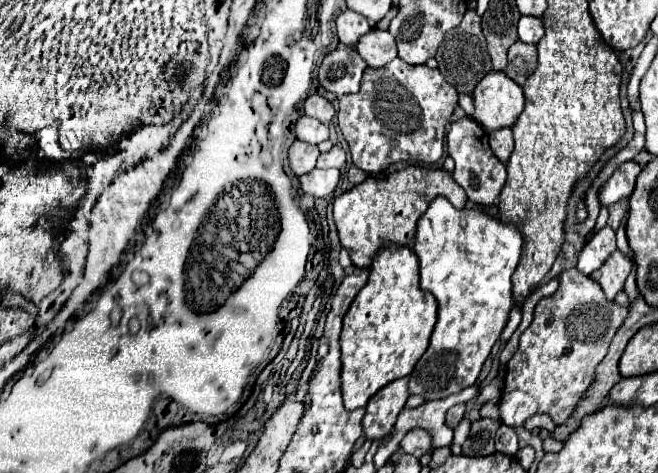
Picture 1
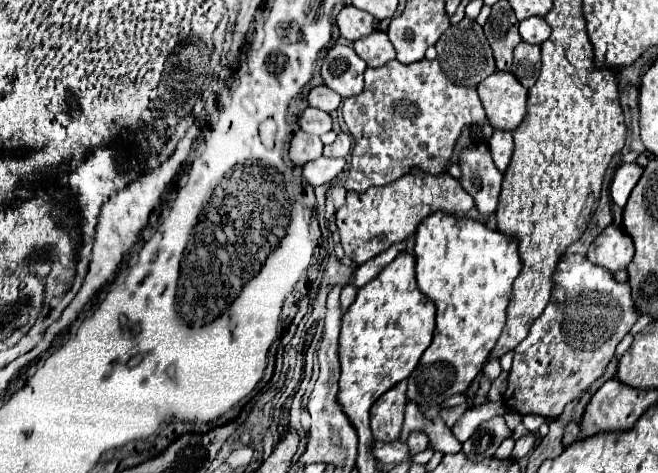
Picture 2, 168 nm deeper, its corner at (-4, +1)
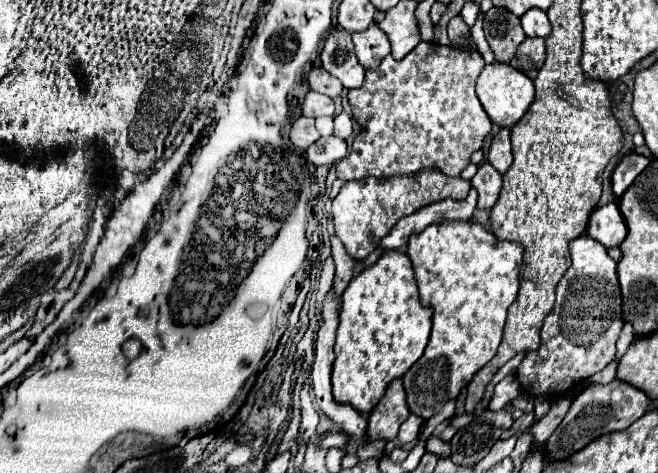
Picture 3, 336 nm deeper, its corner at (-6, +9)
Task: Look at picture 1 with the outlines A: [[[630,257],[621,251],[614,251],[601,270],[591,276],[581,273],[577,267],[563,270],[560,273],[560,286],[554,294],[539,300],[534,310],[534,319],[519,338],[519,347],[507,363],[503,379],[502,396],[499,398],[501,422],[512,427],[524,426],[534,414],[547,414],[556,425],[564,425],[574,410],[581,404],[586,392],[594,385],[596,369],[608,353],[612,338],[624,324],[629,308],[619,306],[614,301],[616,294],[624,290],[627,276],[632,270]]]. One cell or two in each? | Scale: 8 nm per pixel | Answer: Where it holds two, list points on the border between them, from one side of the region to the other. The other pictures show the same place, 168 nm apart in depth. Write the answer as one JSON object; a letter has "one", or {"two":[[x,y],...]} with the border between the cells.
{"A":{"two":[[590,277],[601,287],[604,295],[613,301]]}}

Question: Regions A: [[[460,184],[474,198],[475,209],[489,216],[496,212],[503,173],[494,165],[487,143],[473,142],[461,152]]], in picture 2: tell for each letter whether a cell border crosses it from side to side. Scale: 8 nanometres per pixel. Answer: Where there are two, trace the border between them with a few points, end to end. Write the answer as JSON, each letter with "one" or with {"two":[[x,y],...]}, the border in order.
{"A":"one"}

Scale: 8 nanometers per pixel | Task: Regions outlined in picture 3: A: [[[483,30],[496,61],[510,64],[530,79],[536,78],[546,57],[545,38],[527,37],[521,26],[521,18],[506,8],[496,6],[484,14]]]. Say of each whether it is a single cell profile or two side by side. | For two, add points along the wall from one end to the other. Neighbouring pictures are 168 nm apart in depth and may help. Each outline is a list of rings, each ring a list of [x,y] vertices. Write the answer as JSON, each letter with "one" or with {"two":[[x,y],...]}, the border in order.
{"A":{"two":[[526,36],[517,45],[509,63]]}}

